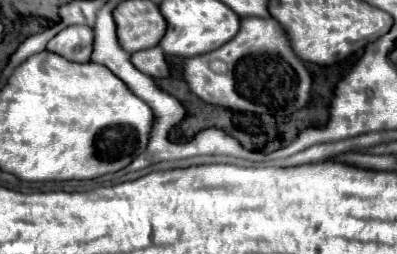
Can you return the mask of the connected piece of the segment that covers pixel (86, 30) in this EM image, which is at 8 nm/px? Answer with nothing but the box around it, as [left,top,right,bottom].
[46,26,92,62]

